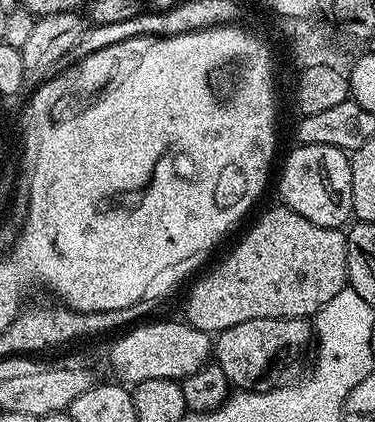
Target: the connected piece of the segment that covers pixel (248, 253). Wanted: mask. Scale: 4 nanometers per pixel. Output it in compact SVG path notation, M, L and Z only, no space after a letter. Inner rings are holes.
M277 206L264 212L230 256L191 289L185 318L196 329L217 333L256 317L313 317L347 286L345 234L337 227L312 225L289 207Z

